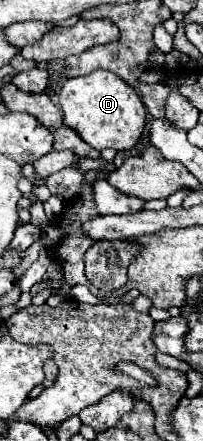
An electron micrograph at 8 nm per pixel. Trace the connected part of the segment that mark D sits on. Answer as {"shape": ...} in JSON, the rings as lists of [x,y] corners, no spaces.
{"shape":[[[98,69],[84,77],[66,79],[58,99],[64,123],[98,151],[106,147],[112,147],[116,151],[132,149],[144,131],[146,107],[142,105],[136,91],[112,71]]]}

